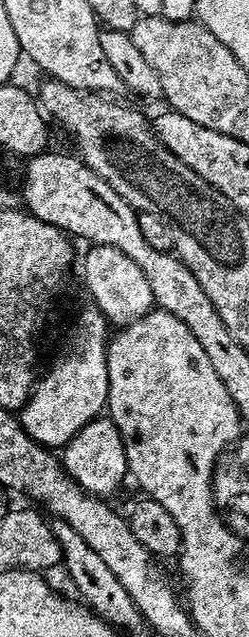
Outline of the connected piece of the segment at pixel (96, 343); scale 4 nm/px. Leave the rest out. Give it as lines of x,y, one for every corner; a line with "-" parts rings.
95,307
88,310
80,317
80,326
72,333
64,354
48,369
45,377
41,376
36,384
32,386
32,394
28,396
28,402
24,408
19,410
18,420
25,433
32,440
45,447
63,447
78,431
93,421
95,417
105,412
108,404
108,376
106,375
106,351
108,350
108,339
110,336
110,325
103,313

